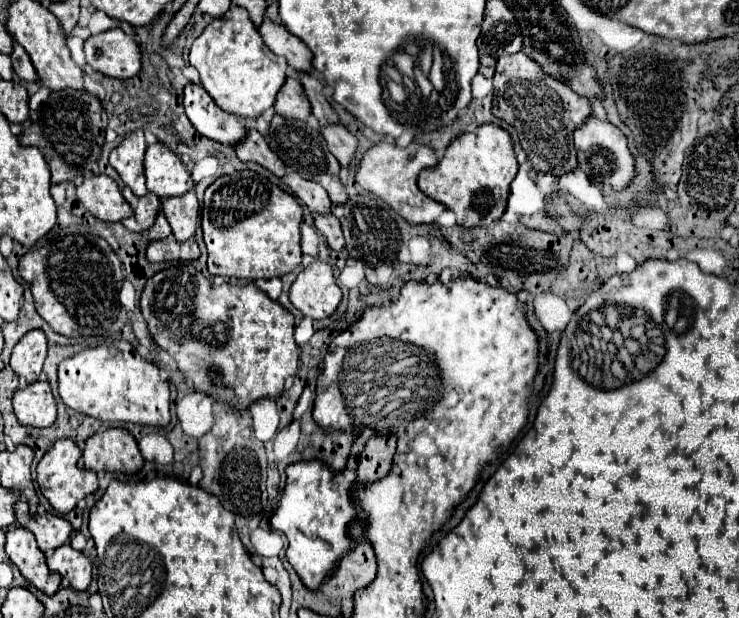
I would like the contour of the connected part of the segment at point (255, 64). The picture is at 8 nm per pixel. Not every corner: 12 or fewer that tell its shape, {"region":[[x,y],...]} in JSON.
{"region":[[232,6],[192,42],[190,64],[224,112],[272,108],[288,70]]}

